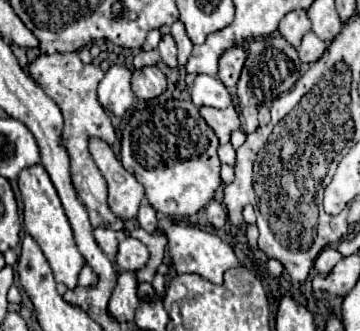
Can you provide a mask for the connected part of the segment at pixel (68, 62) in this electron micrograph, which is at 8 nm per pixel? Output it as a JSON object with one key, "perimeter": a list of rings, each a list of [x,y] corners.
{"perimeter":[[[56,52],[56,54],[50,54],[50,56],[38,56],[28,66],[28,74],[58,104],[58,108],[60,108],[60,112],[64,116],[64,128],[62,128],[60,142],[68,152],[72,184],[74,184],[74,190],[78,194],[78,200],[86,206],[86,210],[90,214],[92,228],[106,226],[106,228],[112,228],[112,230],[124,230],[124,222],[118,216],[114,216],[112,210],[108,208],[106,180],[102,178],[102,172],[98,170],[98,166],[92,160],[92,154],[88,150],[88,140],[90,138],[100,138],[108,146],[114,146],[114,142],[116,142],[116,132],[114,132],[112,120],[106,114],[106,110],[100,106],[98,96],[96,96],[96,88],[98,88],[98,82],[102,80],[104,72],[98,66],[84,64],[78,58],[76,52],[72,52],[72,54]]]}

